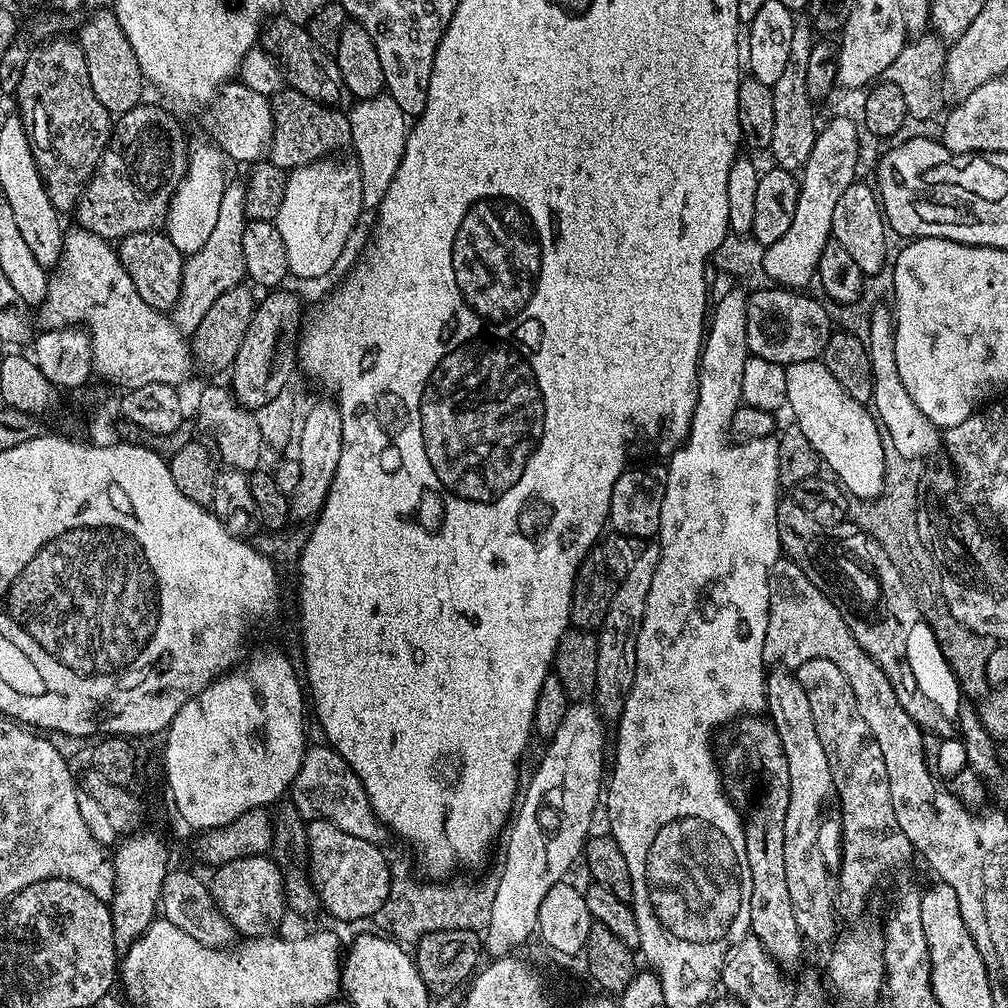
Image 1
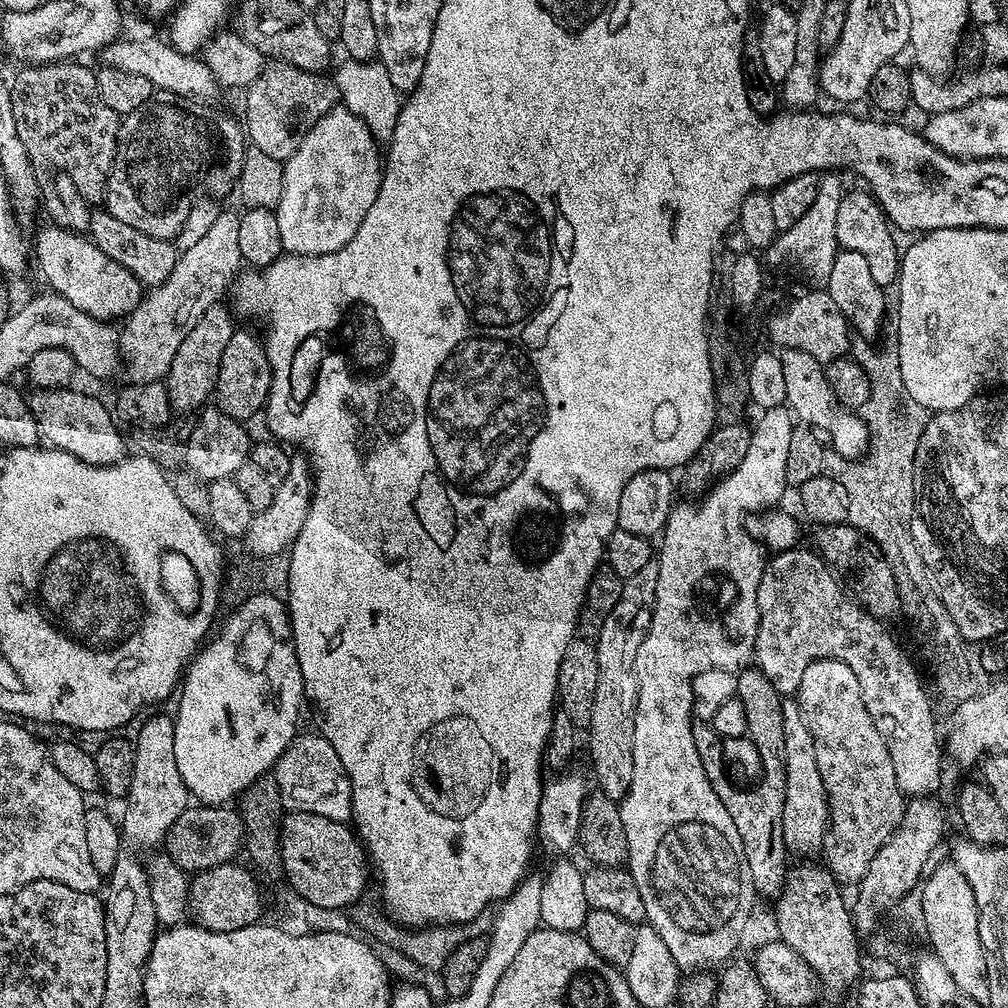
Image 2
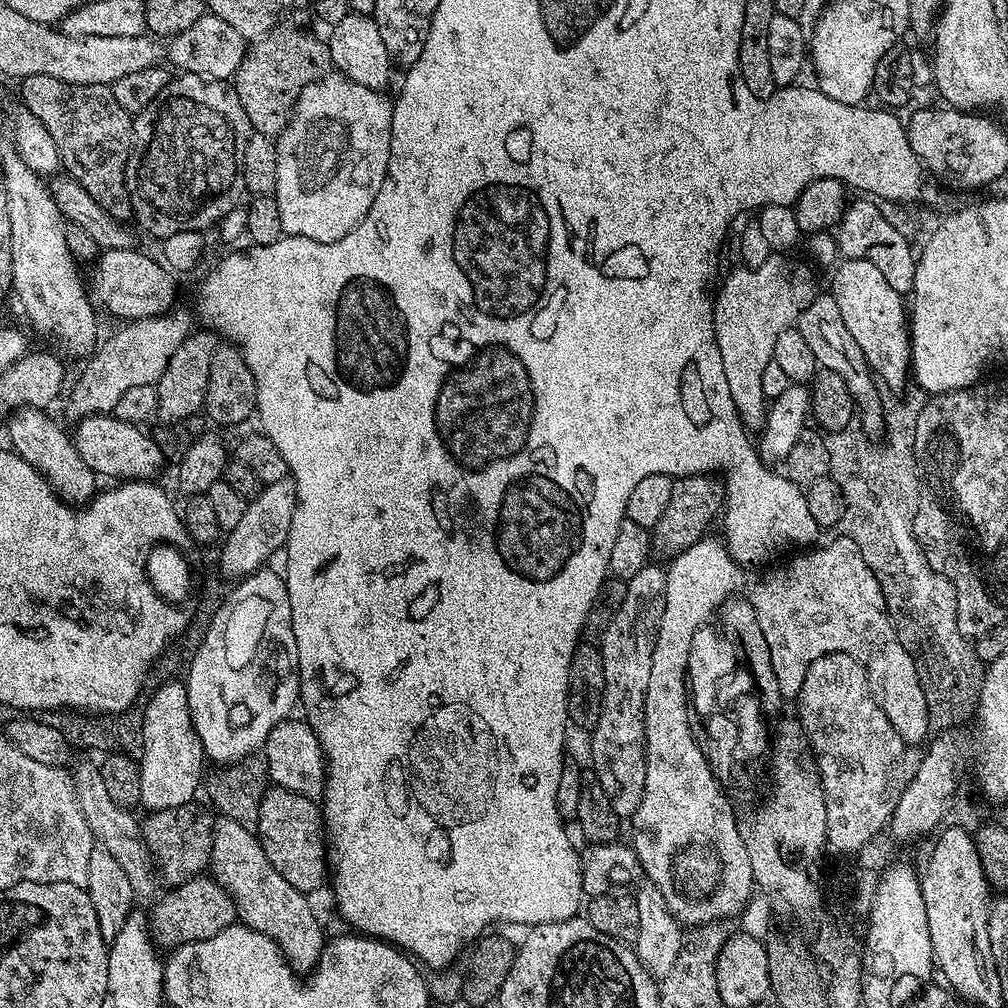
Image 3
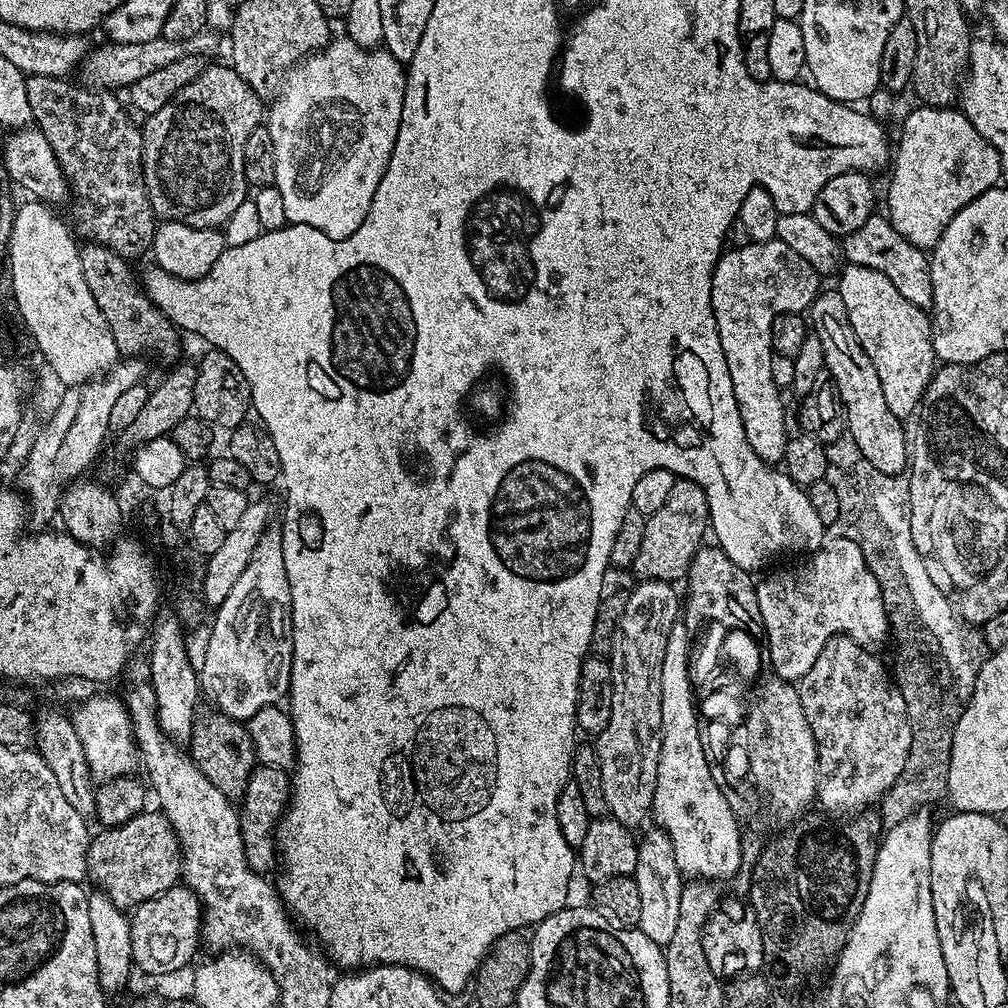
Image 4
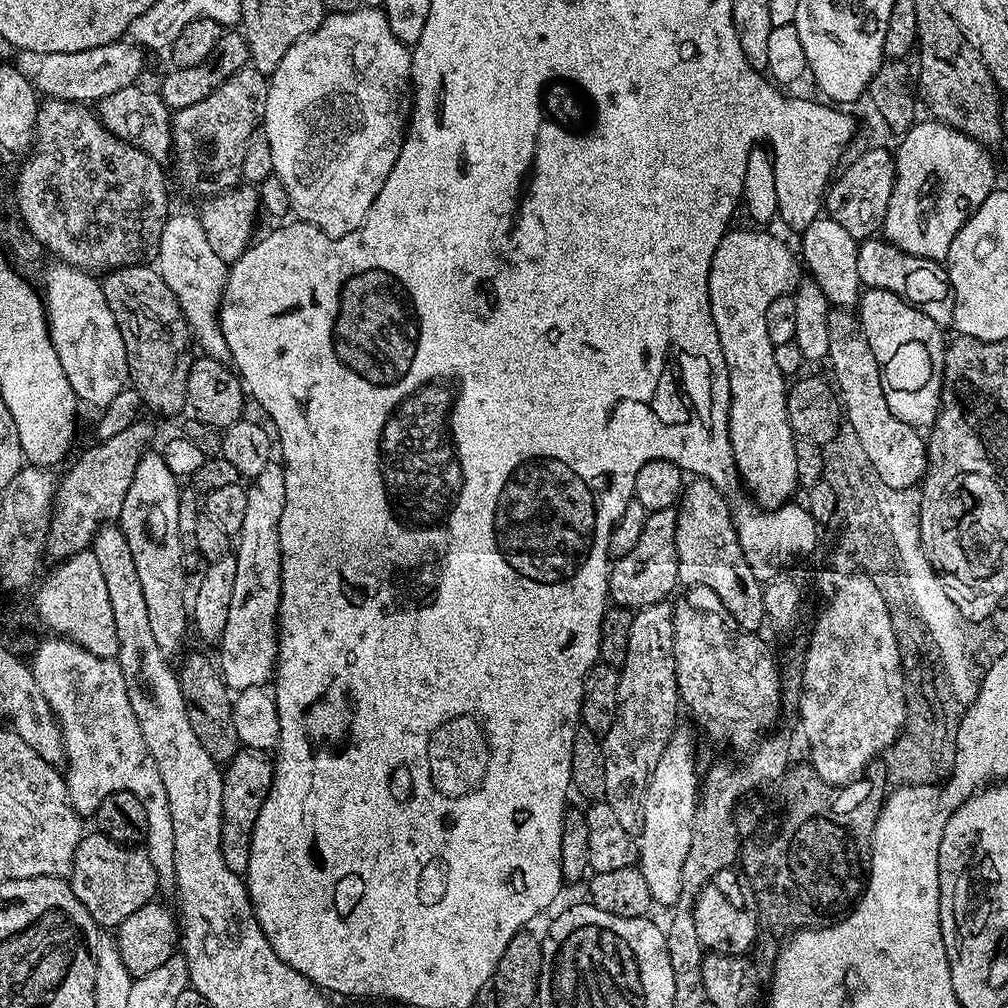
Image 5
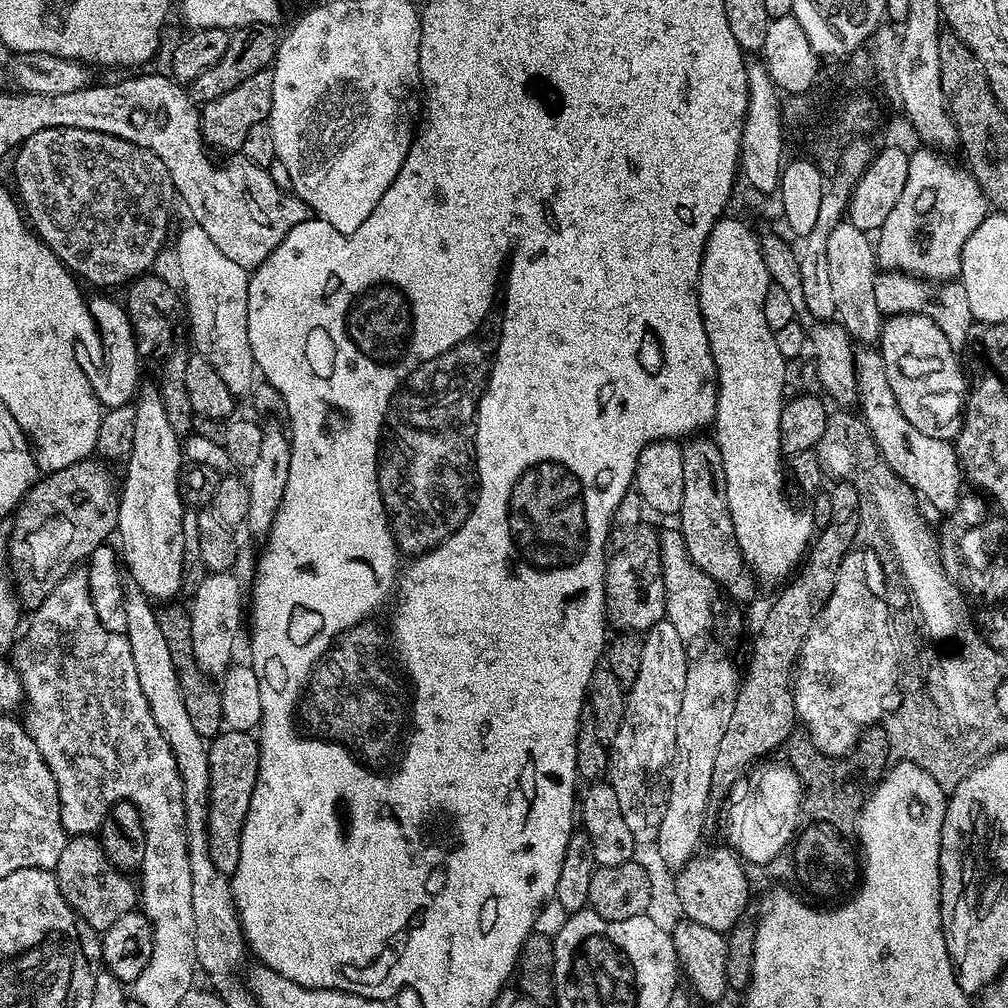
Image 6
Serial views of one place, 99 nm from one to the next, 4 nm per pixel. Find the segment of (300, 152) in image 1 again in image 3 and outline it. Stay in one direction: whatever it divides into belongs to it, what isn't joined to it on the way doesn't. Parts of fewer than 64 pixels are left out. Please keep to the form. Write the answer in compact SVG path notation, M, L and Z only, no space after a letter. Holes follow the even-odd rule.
M296 28L280 31L276 30L269 35L259 37L253 43L256 45L253 48L251 45L245 51L234 77L236 96L242 102L242 110L246 110L246 118L250 118L253 132L261 132L262 135L271 138L279 136L292 119L292 114L296 111L296 100L302 94L302 90L316 80L329 75L334 68L331 52L323 39L320 41L318 37L311 36L308 32L299 32Z

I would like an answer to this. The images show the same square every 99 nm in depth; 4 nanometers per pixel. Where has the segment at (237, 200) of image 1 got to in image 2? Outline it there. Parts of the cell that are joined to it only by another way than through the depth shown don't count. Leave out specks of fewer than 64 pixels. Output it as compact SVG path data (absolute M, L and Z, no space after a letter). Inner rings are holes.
M221 210L218 218L214 218L214 226L202 234L202 239L177 255L170 278L151 289L123 321L120 354L126 368L128 364L127 379L131 383L163 381L170 370L170 362L174 362L174 354L178 354L178 346L182 346L186 334L194 330L198 318L202 318L210 306L225 299L230 285L242 271L238 248L239 222L236 212Z

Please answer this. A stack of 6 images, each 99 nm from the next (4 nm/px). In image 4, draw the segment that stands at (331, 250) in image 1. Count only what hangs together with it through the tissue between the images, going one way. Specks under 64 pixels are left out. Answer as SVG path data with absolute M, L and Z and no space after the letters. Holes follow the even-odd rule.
M349 38L329 39L325 48L321 48L319 52L313 52L311 56L304 57L299 64L288 69L284 83L280 85L280 91L276 93L266 112L266 127L269 130L271 141L274 142L275 169L277 171L274 185L282 194L287 223L314 226L314 230L322 230L322 234L335 240L350 238L350 234L354 234L354 230L358 230L358 226L362 226L362 222L370 210L370 202L374 202L374 190L378 190L378 182L382 182L382 174L386 174L386 166L390 162L394 142L398 138L398 126L402 122L402 102L407 81L405 65L394 59L383 47L363 48Z

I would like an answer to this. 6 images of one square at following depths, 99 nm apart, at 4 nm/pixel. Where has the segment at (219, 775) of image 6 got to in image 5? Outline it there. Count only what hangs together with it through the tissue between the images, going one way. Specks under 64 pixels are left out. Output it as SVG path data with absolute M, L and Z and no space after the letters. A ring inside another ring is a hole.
M241 746L232 760L227 761L223 769L222 782L222 838L220 849L222 858L234 874L243 877L250 862L250 842L254 834L254 822L258 822L258 814L262 810L262 802L266 802L268 792L272 788L274 760L268 752L257 748Z

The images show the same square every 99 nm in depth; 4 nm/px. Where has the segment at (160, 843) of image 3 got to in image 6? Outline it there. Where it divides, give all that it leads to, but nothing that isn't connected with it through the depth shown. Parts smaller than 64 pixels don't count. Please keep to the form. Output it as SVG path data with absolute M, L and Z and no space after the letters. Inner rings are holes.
M95 835L69 838L54 871L58 890L62 890L62 898L66 898L68 905L98 934L114 926L114 922L118 922L122 914L131 912L137 907L138 888L133 877L119 872L112 865Z

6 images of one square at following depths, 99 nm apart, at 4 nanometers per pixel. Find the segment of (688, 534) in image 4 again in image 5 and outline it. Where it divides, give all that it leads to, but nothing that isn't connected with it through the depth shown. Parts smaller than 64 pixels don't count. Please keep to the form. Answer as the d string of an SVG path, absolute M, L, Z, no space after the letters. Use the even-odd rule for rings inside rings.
M670 507L666 510L650 512L646 522L642 526L642 534L638 537L638 542L631 548L630 554L619 557L611 565L608 573L608 595L613 605L639 610L658 604L669 599L675 588L678 588L678 550L676 549L676 508Z

